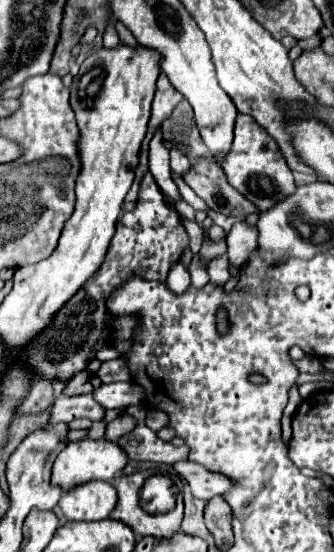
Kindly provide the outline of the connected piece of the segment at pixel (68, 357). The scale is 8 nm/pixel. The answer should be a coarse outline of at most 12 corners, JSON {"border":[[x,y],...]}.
{"border":[[145,174],[103,266],[23,350],[71,378],[105,348],[105,300],[165,280],[189,236]]}

